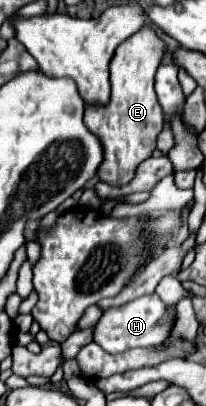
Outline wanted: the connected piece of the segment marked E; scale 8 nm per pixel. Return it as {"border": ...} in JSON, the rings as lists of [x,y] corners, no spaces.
{"border":[[[140,29],[126,39],[110,61],[112,97],[104,107],[86,107],[84,123],[94,133],[104,149],[104,161],[98,167],[100,181],[122,187],[130,183],[136,169],[156,151],[156,139],[164,129],[164,113],[154,93],[154,73],[162,61],[164,43],[150,29]]]}

